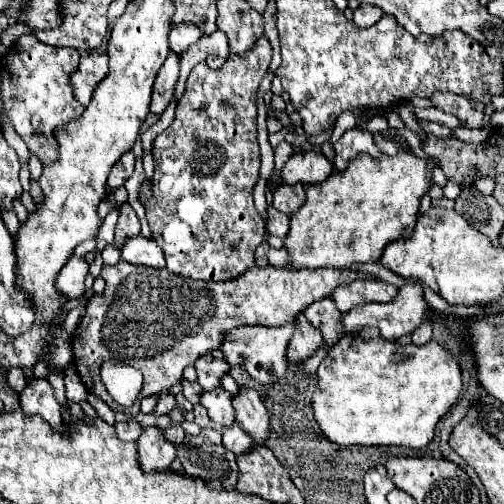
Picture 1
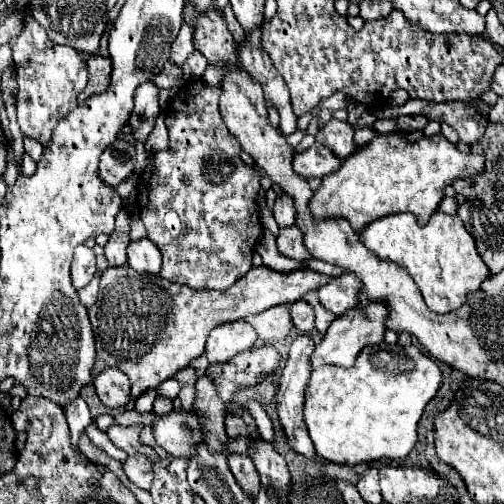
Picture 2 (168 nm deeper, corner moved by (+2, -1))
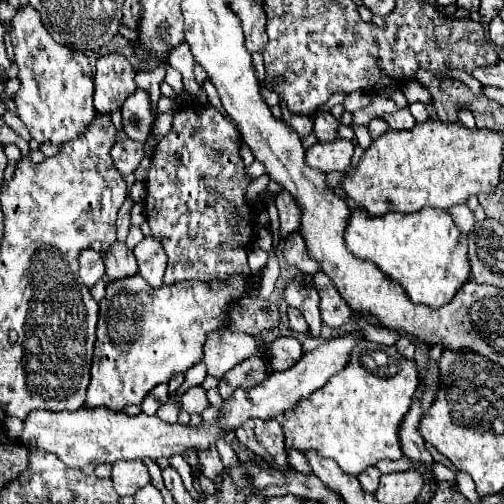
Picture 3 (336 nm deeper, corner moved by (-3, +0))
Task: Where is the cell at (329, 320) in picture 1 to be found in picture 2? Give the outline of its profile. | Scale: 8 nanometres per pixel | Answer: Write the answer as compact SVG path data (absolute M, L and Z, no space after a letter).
M306 301L292 303L290 305L290 317L292 317L294 327L300 333L308 333L308 331L314 329L314 313L312 313L312 307Z

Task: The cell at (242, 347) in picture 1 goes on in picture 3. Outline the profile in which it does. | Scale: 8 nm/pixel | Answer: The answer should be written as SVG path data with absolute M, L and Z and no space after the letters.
M215 330L207 334L203 346L203 362L207 364L207 372L215 378L221 378L234 366L254 354L257 342L247 332L225 332Z

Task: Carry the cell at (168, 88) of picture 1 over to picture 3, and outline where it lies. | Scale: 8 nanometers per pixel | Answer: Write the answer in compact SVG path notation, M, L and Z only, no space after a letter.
M137 88L135 94L125 100L121 114L123 114L123 130L127 132L127 136L131 140L145 142L155 122L149 92Z

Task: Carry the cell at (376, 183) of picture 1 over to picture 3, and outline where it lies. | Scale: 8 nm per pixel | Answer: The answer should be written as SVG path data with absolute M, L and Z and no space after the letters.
M427 120L413 130L389 130L379 136L363 154L359 164L349 170L341 182L347 198L351 198L369 216L383 216L387 212L413 214L425 206L449 210L455 204L465 204L471 194L493 192L499 184L499 170L503 162L503 136L491 130L469 130L463 124L445 124L441 120Z

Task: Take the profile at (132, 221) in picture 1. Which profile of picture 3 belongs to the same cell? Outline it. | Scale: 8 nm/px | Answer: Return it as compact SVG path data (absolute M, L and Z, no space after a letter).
M115 242L105 252L105 268L109 280L121 280L137 274L137 260L133 250L127 248L125 242Z

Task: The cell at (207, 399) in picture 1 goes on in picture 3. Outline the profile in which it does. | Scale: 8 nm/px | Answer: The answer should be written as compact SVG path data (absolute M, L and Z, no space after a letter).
M247 420L235 430L237 440L251 452L269 462L277 470L287 470L289 458L285 454L285 436L277 420Z

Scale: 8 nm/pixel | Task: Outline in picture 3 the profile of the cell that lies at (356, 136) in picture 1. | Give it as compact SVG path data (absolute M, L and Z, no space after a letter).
M319 112L313 122L315 122L313 132L317 134L319 142L333 142L333 140L337 140L339 120L331 112Z

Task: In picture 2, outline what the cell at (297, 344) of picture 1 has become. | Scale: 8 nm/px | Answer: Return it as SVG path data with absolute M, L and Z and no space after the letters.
M274 305L258 315L250 315L246 317L246 323L250 323L256 329L260 341L266 345L276 345L286 341L294 329L286 305Z

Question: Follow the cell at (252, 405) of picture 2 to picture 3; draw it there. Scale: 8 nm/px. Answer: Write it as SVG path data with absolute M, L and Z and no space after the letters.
M293 448L286 449L293 469L303 474L312 474L313 470L303 454Z

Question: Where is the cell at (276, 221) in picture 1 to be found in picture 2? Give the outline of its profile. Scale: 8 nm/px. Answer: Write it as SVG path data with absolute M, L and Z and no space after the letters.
M296 225L280 229L276 243L278 243L278 251L284 257L290 257L290 259L296 259L296 261L312 259L312 255L306 251L306 247L302 243L302 233L300 233L300 229Z

